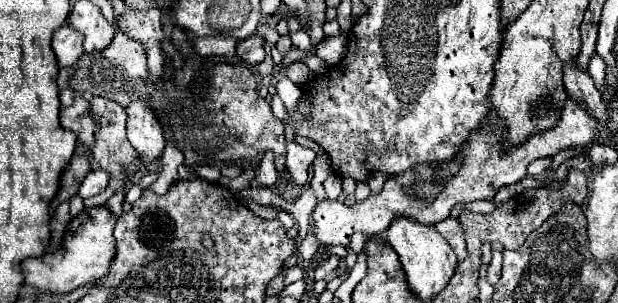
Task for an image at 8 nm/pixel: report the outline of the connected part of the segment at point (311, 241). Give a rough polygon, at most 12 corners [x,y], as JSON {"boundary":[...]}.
{"boundary":[[309,219],[309,235],[299,245],[299,255],[309,261],[319,249],[315,221]]}

